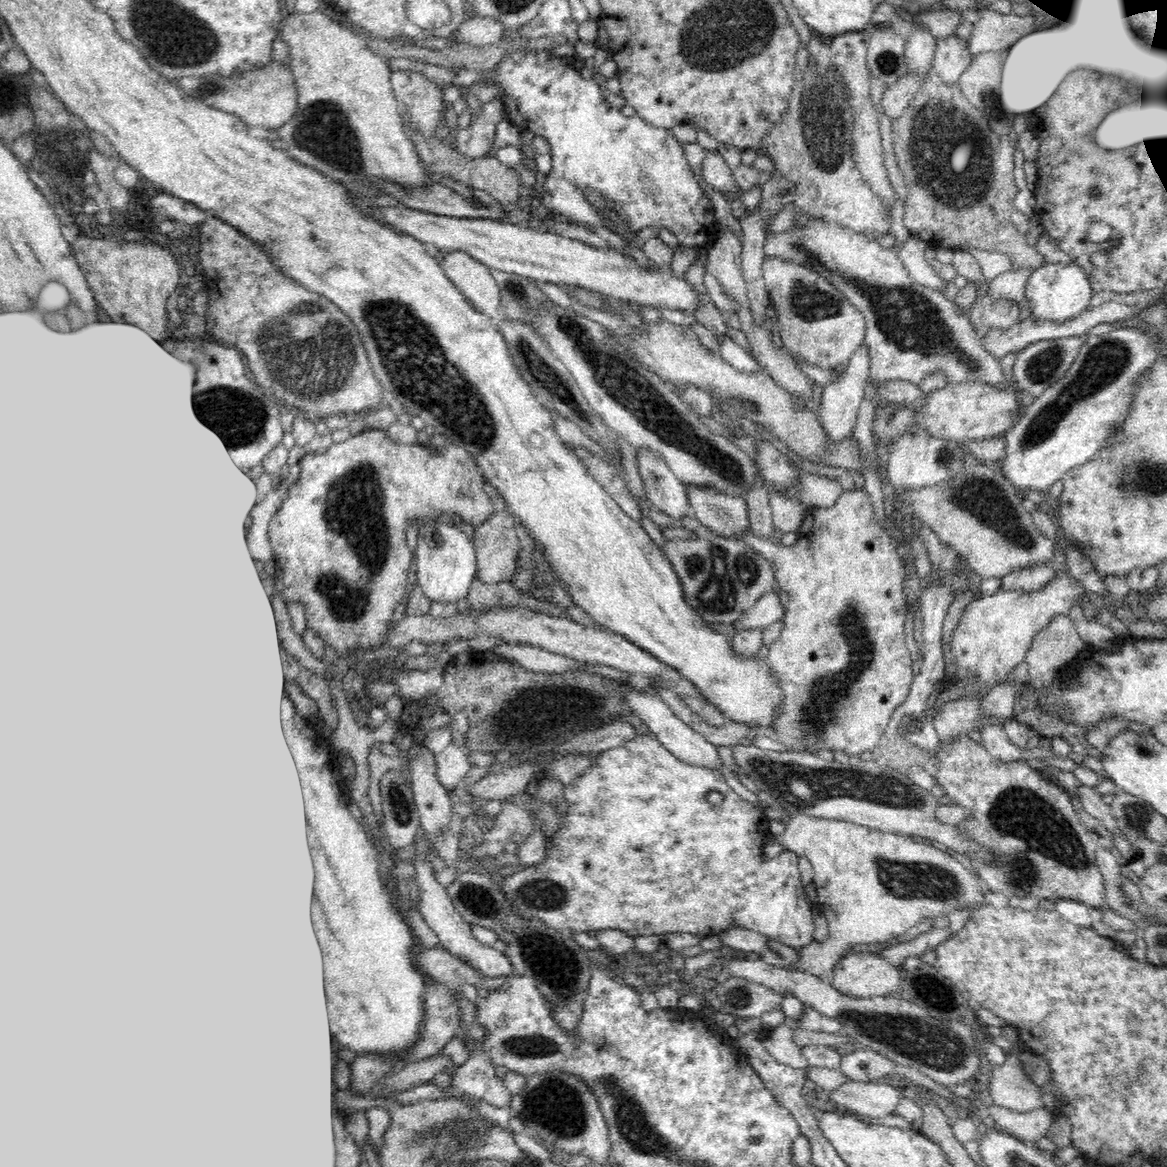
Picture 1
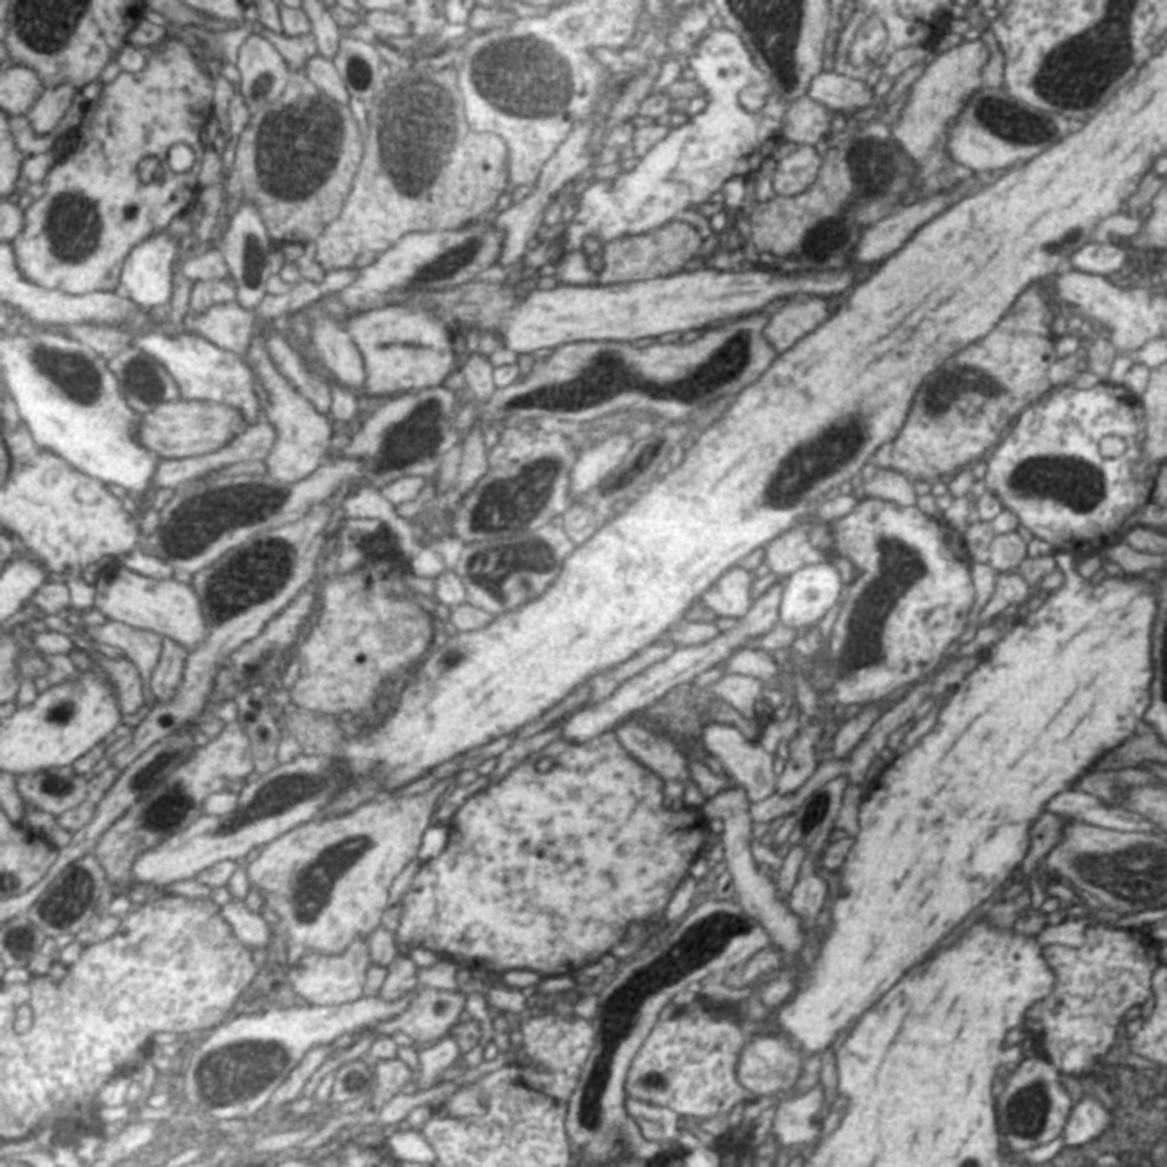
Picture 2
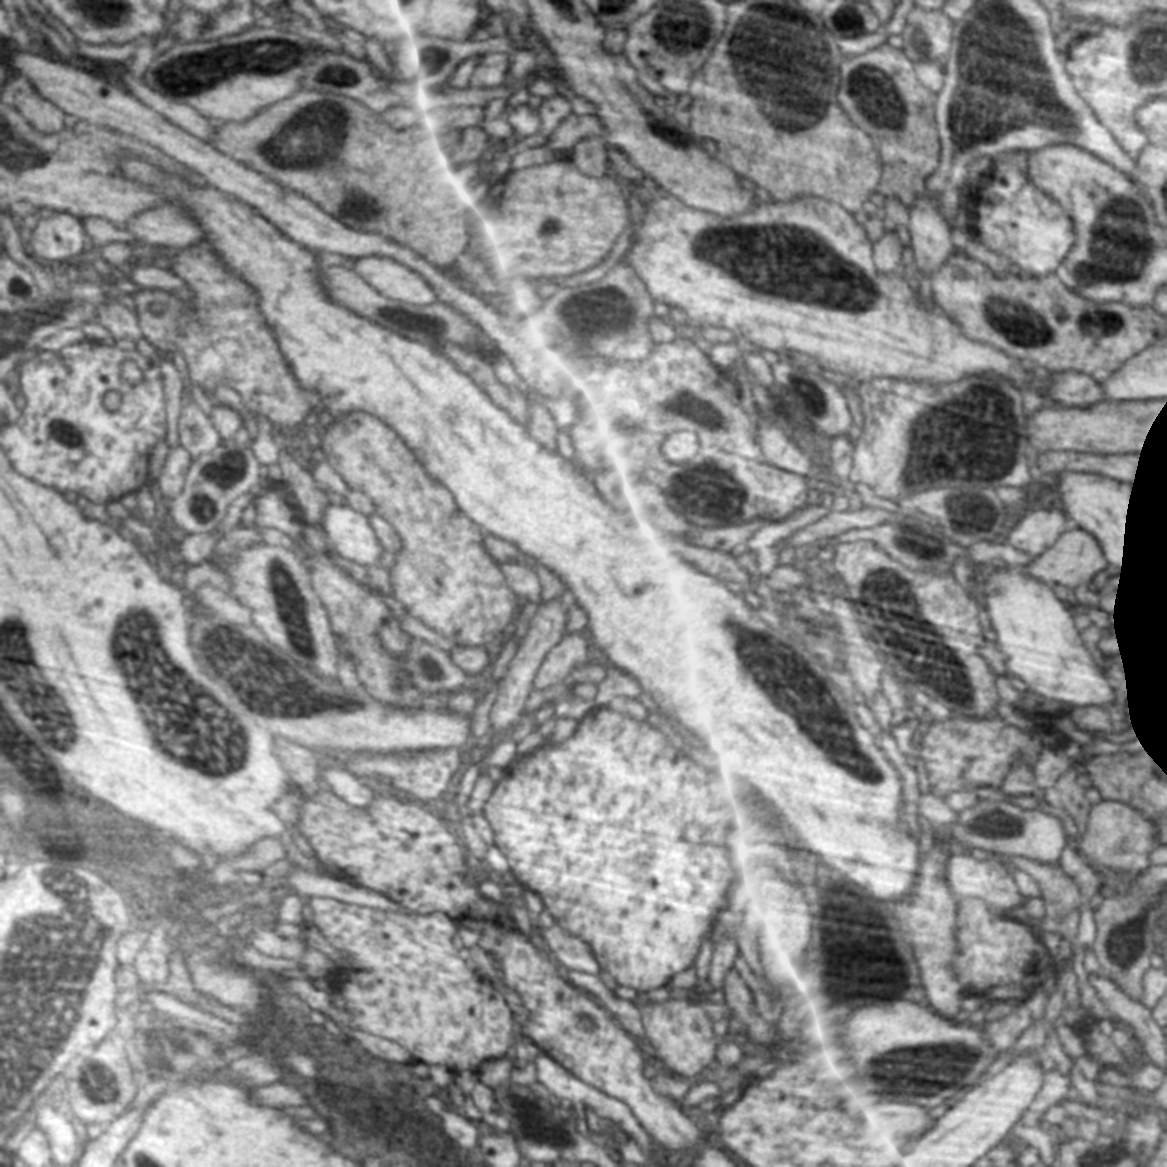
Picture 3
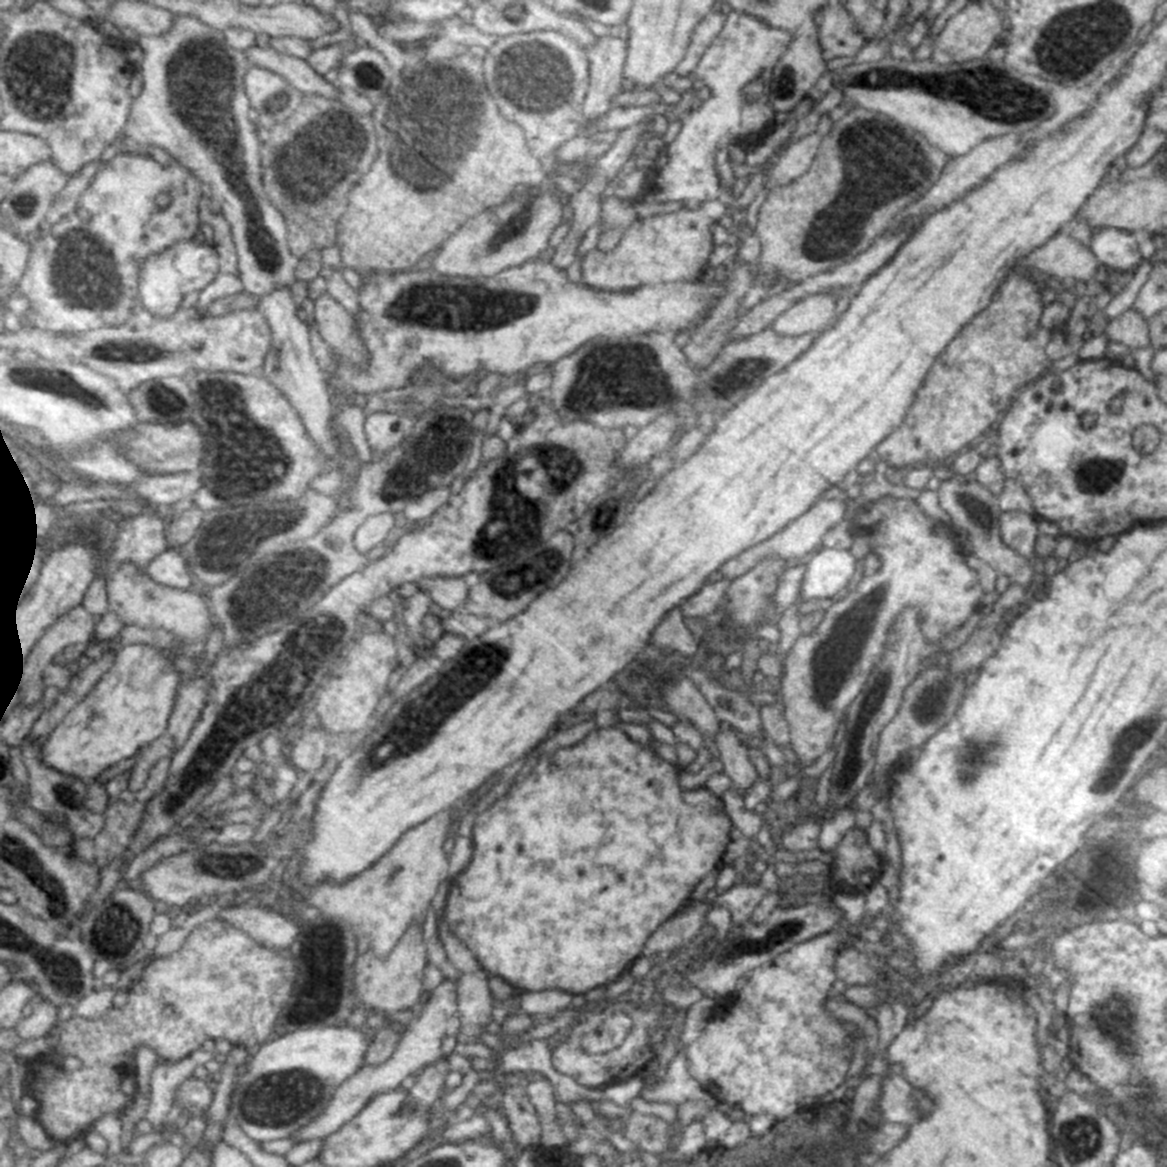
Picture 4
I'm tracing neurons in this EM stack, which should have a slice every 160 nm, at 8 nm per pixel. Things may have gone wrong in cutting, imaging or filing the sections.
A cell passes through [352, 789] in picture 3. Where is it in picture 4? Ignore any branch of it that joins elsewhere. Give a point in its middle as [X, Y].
[831, 832]

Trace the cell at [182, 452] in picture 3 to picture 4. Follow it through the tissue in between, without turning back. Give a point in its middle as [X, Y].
[1018, 531]

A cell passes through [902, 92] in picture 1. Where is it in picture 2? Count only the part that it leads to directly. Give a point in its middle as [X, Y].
[320, 72]

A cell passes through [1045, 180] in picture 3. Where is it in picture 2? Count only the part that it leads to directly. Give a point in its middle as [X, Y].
[92, 209]

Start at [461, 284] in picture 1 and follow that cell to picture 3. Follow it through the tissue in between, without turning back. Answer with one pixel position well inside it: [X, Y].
[392, 280]

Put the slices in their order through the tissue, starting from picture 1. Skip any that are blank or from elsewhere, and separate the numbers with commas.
1, 2, 4, 3

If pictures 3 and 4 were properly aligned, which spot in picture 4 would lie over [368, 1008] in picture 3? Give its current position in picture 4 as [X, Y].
[842, 1043]

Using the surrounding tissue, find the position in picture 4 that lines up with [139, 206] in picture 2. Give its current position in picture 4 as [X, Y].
[150, 252]

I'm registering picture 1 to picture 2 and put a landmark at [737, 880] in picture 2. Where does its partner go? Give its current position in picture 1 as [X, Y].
[462, 845]

